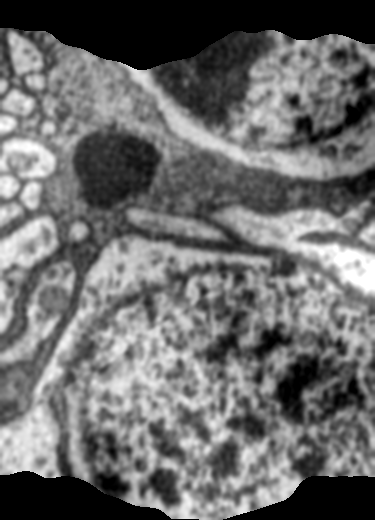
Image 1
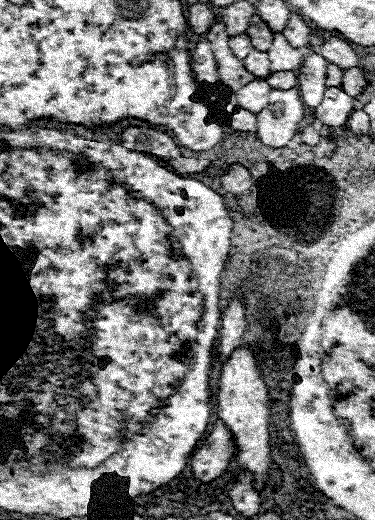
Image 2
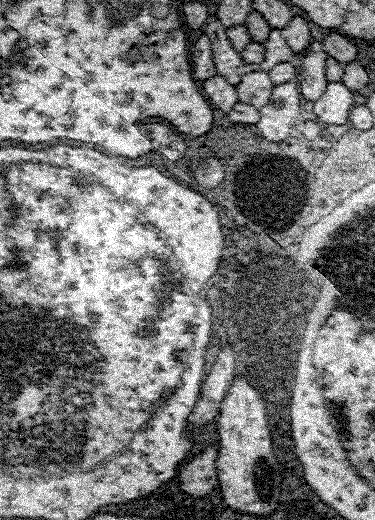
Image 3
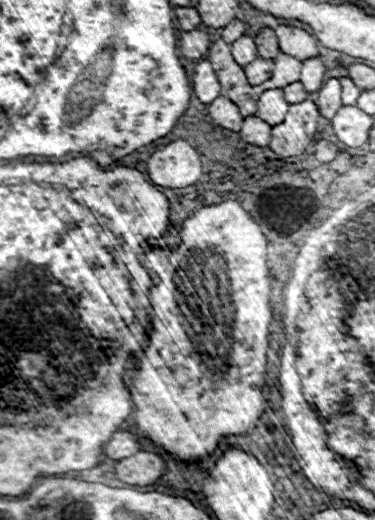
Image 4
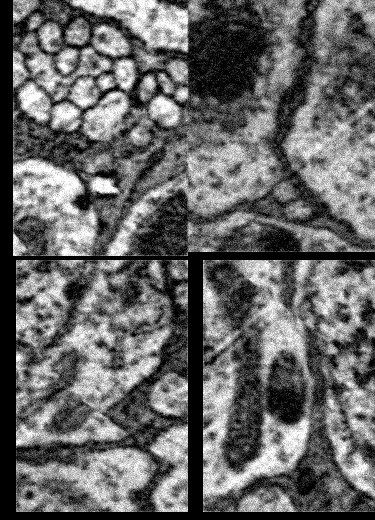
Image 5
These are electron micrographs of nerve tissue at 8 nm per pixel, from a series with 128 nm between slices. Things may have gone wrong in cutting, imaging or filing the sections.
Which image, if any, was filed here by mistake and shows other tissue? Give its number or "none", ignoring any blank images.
none

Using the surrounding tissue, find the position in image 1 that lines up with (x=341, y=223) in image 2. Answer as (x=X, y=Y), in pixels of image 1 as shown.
(x=137, y=128)

